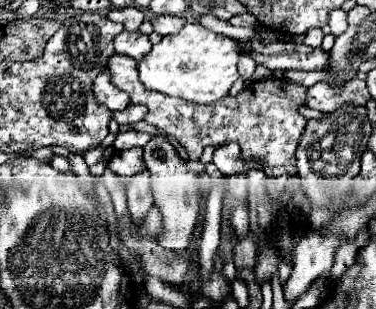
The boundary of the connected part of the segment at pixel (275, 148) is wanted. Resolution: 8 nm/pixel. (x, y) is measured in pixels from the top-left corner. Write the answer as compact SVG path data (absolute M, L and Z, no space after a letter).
M114 54L114 58L110 58L108 72L112 84L130 94L132 104L146 104L150 108L150 112L144 118L148 124L164 130L168 136L176 138L182 146L186 146L190 160L198 160L206 146L238 142L244 160L260 156L266 162L266 166L296 164L294 154L298 138L302 136L302 116L298 114L298 108L306 100L306 88L294 84L288 78L270 78L262 82L252 82L234 98L226 96L212 104L196 104L144 88L138 80L134 58Z

